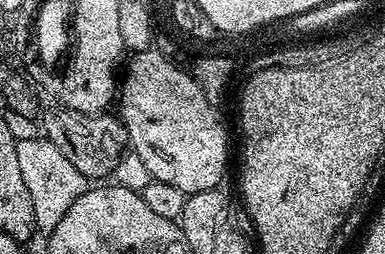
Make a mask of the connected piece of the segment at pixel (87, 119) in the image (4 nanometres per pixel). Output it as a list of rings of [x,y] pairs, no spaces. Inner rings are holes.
[[[57,107],[42,116],[42,128],[47,139],[54,144],[87,177],[96,182],[99,176],[111,177],[117,162],[124,157],[129,147],[128,132],[124,122],[116,114],[91,116],[76,112],[73,108]],[[52,111],[52,112],[48,112]]]

